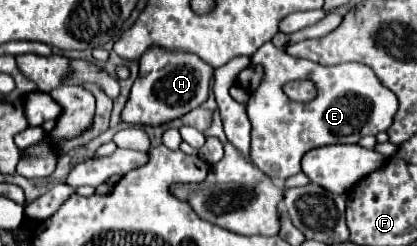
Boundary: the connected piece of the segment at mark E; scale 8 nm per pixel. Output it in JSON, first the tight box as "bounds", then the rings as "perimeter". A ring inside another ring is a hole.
{"bounds":[246,42,397,178],"perimeter":[[[265,42],[255,54],[253,54],[253,64],[263,64],[265,68],[265,78],[261,86],[251,94],[247,102],[246,110],[251,120],[251,162],[263,170],[267,176],[273,178],[289,178],[301,172],[301,158],[305,152],[327,146],[327,144],[357,144],[363,136],[383,132],[391,126],[393,116],[397,112],[397,98],[395,94],[381,86],[373,70],[365,64],[357,62],[347,62],[347,64],[335,64],[335,66],[321,66],[311,60],[303,58],[291,58],[283,50],[279,50],[273,42]],[[289,80],[309,80],[315,84],[315,98],[311,102],[293,102],[285,96],[281,86]]]}

